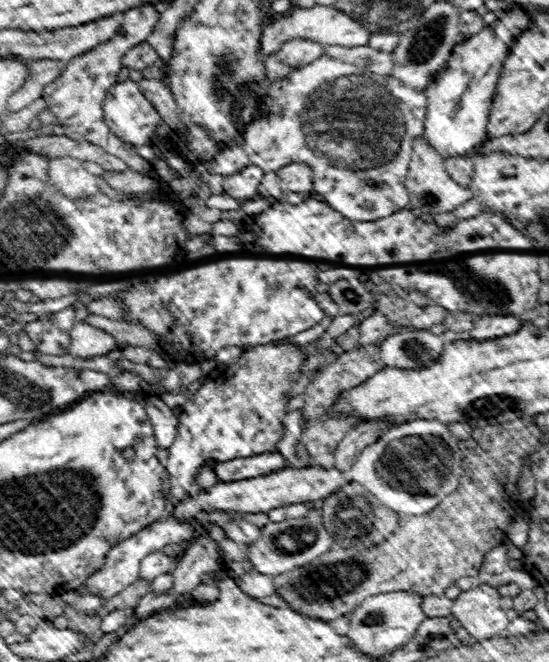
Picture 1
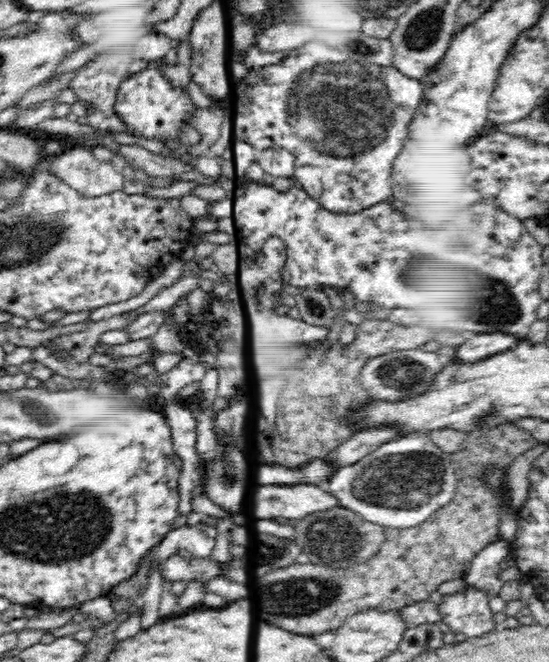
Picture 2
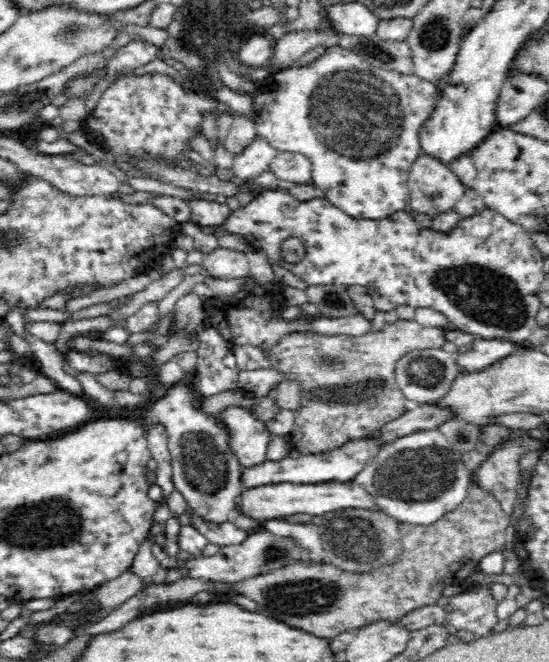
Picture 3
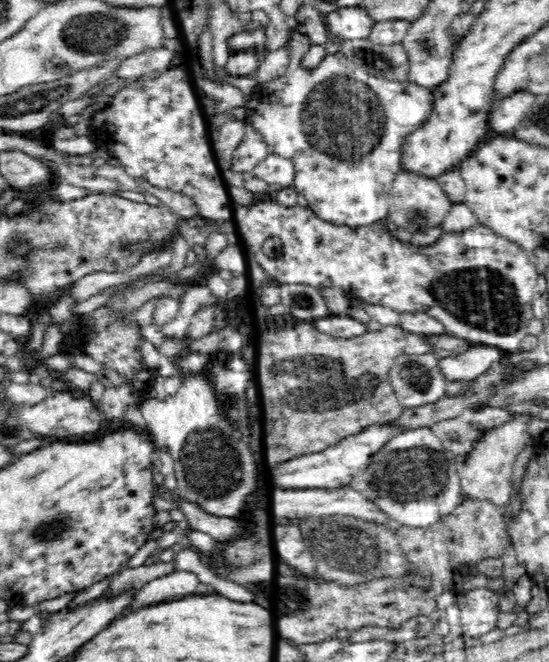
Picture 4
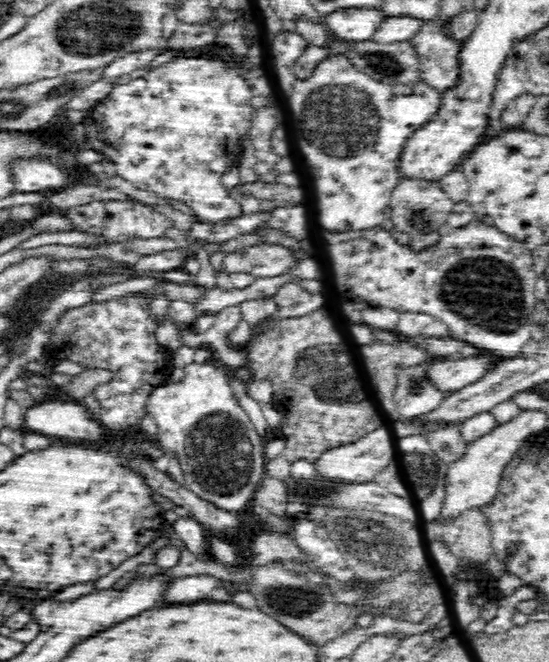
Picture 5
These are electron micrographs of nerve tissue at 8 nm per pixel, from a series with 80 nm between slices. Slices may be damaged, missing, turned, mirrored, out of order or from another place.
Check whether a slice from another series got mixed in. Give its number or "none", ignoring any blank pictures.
none

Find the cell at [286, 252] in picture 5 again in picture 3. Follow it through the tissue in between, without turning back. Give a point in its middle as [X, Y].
[224, 264]

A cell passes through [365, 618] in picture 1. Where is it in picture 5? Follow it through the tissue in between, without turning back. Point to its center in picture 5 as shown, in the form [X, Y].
[378, 650]

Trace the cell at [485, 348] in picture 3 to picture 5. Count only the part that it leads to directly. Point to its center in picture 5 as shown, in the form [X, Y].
[453, 375]

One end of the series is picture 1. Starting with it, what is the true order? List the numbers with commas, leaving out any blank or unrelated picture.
1, 2, 3, 4, 5

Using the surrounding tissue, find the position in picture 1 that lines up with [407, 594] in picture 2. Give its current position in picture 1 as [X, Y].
[418, 588]

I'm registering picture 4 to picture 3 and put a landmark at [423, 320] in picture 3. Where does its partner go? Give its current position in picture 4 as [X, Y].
[407, 323]

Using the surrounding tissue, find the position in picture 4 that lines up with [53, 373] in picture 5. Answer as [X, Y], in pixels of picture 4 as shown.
[62, 373]

